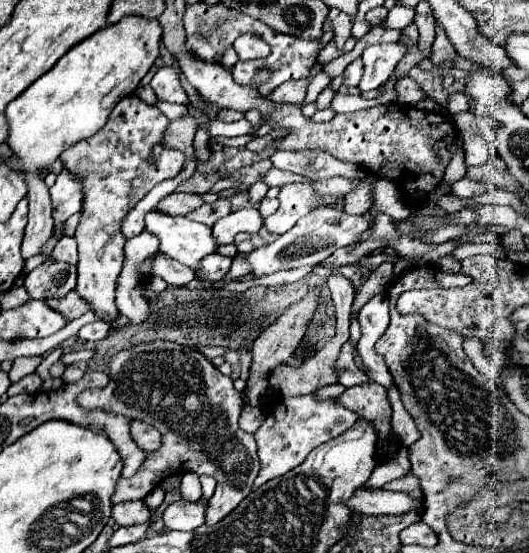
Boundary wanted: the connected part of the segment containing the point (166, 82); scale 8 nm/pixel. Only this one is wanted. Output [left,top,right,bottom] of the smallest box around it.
[151,67,189,105]

